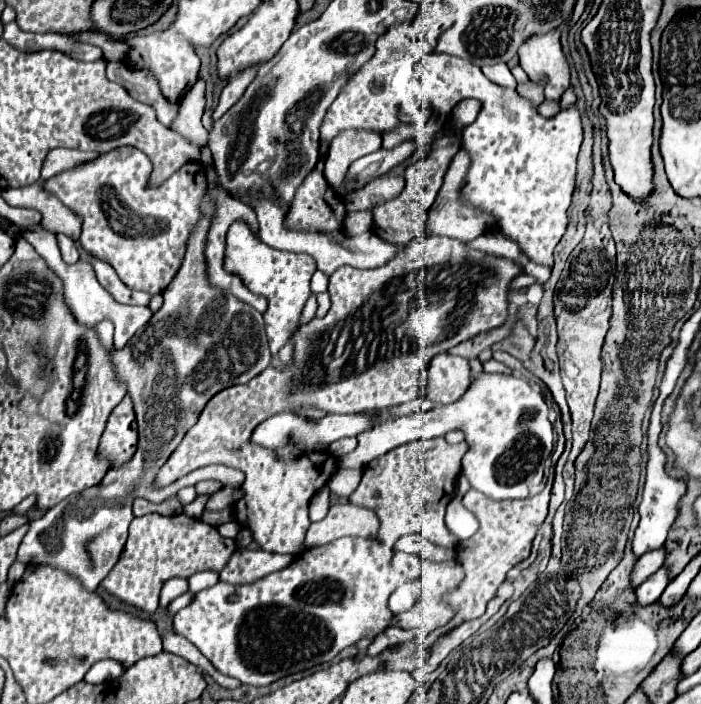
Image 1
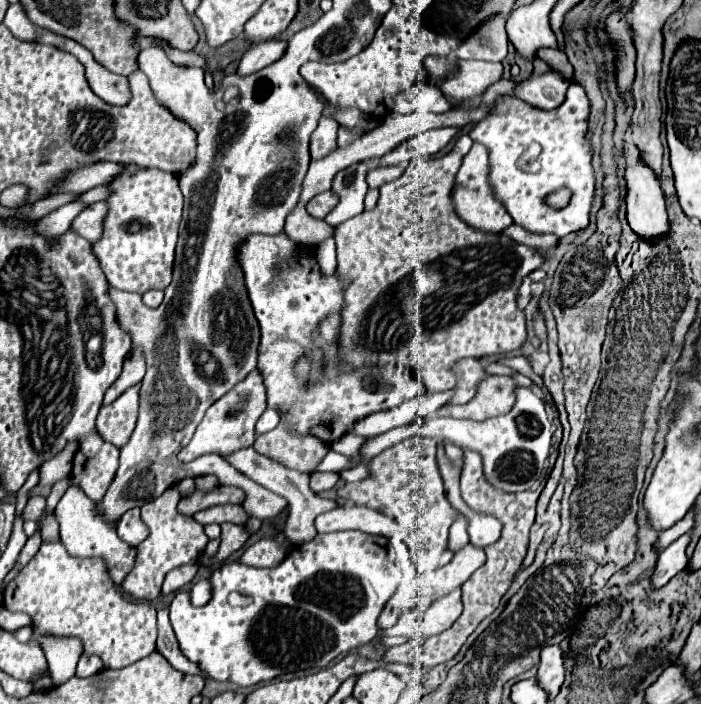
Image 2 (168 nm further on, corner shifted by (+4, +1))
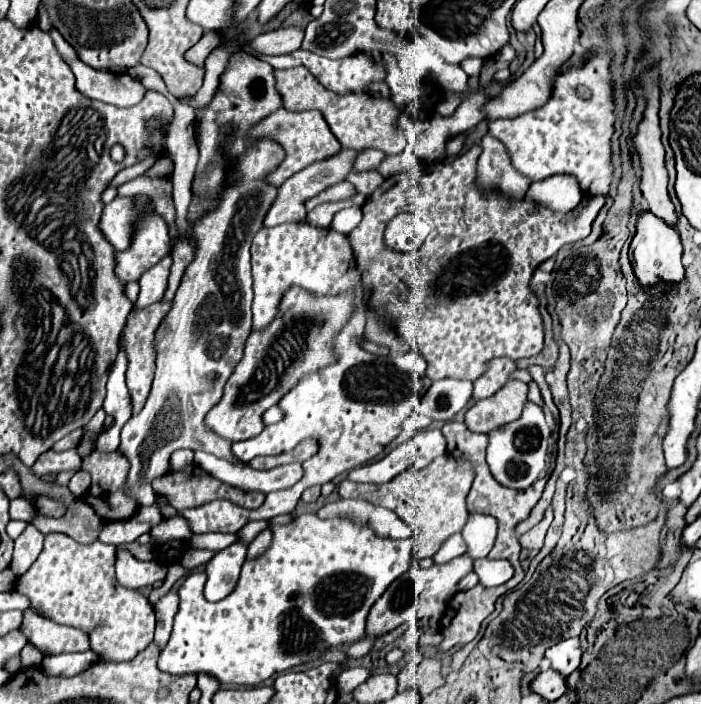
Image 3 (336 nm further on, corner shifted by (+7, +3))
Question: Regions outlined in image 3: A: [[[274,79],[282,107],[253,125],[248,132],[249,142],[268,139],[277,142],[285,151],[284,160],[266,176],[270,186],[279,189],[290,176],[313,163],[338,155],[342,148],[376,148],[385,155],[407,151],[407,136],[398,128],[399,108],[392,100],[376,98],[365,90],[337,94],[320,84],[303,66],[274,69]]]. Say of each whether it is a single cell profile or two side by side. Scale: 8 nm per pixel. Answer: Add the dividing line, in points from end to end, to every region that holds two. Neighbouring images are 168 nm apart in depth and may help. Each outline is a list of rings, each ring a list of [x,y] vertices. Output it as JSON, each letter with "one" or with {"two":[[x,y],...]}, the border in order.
{"A":{"two":[[281,107],[292,111],[316,109],[342,147]]}}

